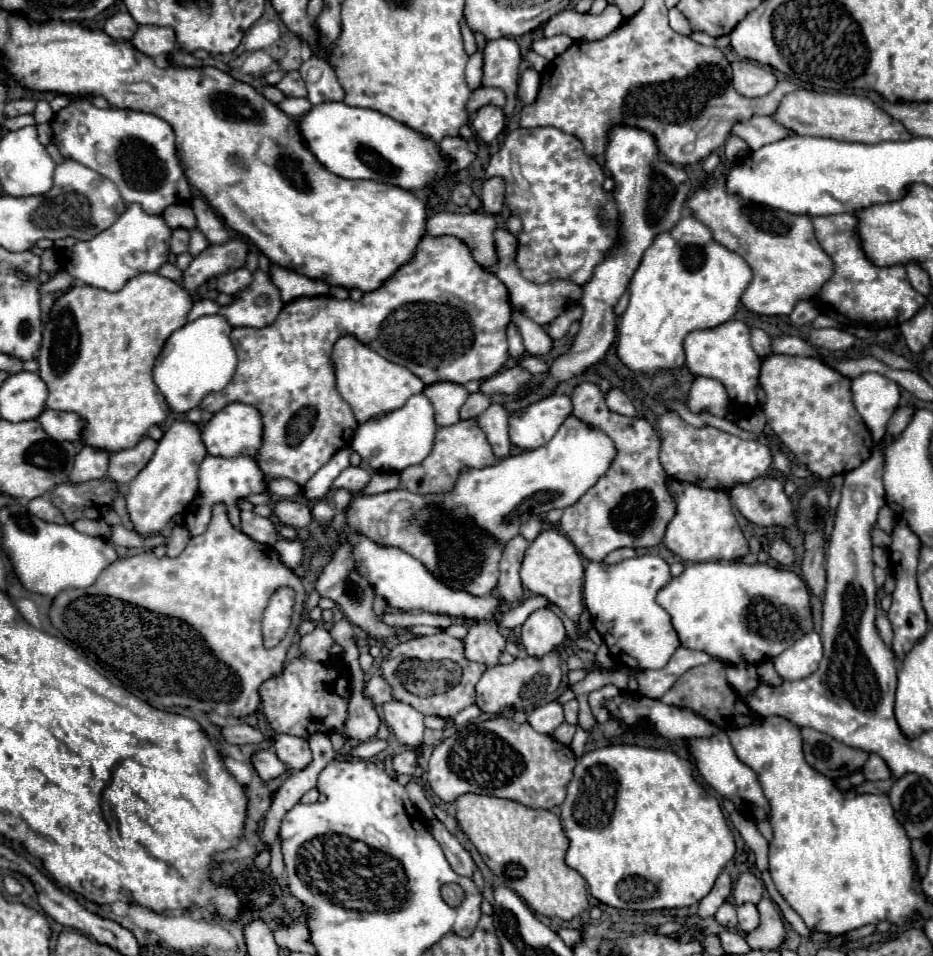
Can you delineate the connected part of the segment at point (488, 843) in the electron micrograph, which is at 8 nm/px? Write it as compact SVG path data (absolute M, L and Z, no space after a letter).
M464 794L454 806L460 830L476 846L498 884L514 890L536 914L572 920L588 908L584 878L564 862L568 838L558 816L480 794Z

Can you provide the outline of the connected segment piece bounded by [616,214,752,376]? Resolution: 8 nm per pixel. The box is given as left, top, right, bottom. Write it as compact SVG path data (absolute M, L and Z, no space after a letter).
M684 214L674 230L652 242L630 280L630 304L618 322L618 360L644 376L680 368L684 338L694 330L728 322L750 280L750 266L738 254L716 244L710 230L692 214Z

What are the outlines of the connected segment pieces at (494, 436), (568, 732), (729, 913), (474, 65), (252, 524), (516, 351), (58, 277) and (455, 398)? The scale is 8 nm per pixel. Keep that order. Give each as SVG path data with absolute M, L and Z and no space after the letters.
M492 402L478 418L478 426L486 432L488 442L498 458L506 458L510 454L512 444L508 446L508 412L502 404Z
M564 722L552 736L560 742L560 744L570 744L572 742L572 736L574 736L574 732L576 732L576 726L572 726L572 724L568 724L568 722Z
M724 902L724 904L718 908L718 912L716 912L714 918L716 918L716 922L722 924L724 928L728 928L728 930L736 930L738 920L736 920L736 906L734 906L734 904Z
M479 32L474 33L474 37L478 45L478 52L470 56L468 66L466 66L466 82L468 82L468 88L470 88L470 90L480 88L480 84L482 84L483 47L486 42L484 36Z
M240 512L240 522L242 522L242 530L256 542L264 542L268 546L276 544L278 540L278 532L274 528L274 524L268 518L262 518L254 512Z
M510 324L510 326L508 326L508 346L510 346L510 356L512 356L514 360L518 360L518 358L526 352L526 348L524 348L524 344L522 344L522 336L518 334L516 324Z
M60 270L58 274L52 276L50 282L42 284L40 290L42 290L42 292L64 292L64 290L68 290L72 284L74 284L74 278L72 278L68 272Z
M456 382L430 384L422 390L422 394L432 402L438 426L456 424L460 420L458 410L464 404L464 398L468 398L466 388L462 384L456 384Z

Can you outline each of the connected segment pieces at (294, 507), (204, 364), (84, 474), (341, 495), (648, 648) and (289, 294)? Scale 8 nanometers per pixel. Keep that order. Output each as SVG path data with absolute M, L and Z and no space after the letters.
M278 500L274 504L274 514L280 518L282 524L292 526L292 528L302 528L310 524L310 508L302 502L296 500Z
M212 314L188 322L166 340L154 366L154 382L174 412L196 408L208 392L218 392L232 380L236 370L236 350L230 342L230 332L232 326L228 320L220 314Z
M84 446L76 454L72 472L70 472L70 476L68 476L66 482L70 482L70 484L82 484L82 482L88 482L88 480L104 478L106 470L108 470L108 458L110 458L108 452Z
M344 488L336 490L336 494L334 494L334 504L336 504L336 508L338 508L338 510L344 510L354 496L356 496L356 494L352 494L350 490L344 490Z
M654 554L636 556L618 564L590 562L584 572L584 604L594 628L608 642L612 658L634 670L664 668L680 646L668 612L656 602L656 592L670 580L668 564Z
M272 264L270 266L270 278L272 284L280 290L280 298L284 304L294 302L298 298L312 298L312 296L328 296L328 286L320 280L304 278L302 274L296 274L294 270L282 268Z

